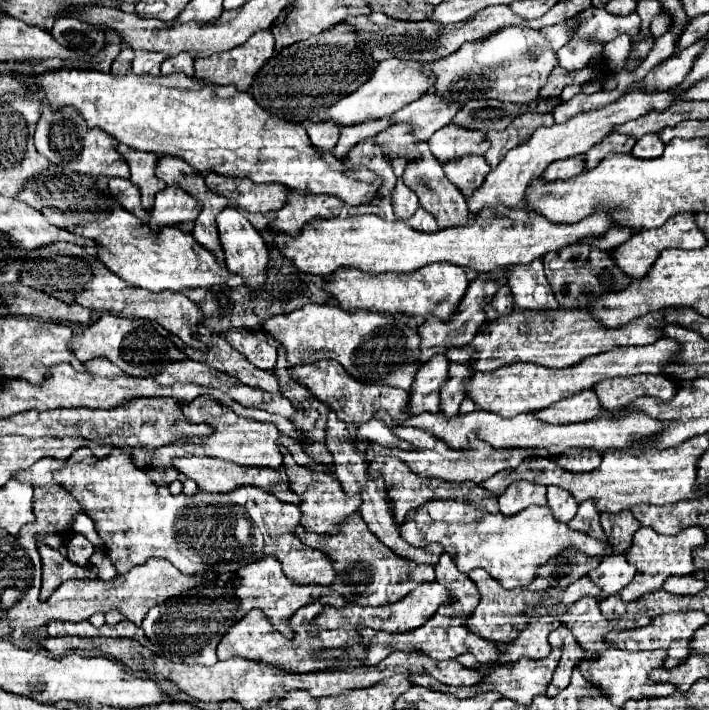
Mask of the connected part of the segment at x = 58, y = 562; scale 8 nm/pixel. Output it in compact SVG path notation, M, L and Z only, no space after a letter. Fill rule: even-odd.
M38 543L38 553L42 557L42 593L40 593L42 601L46 601L52 595L52 591L56 591L64 581L84 579L82 573L86 569L72 565L64 555L60 555L60 551Z

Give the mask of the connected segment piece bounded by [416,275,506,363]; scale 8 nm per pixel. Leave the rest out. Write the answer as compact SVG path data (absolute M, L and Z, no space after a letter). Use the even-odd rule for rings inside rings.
M498 275L498 281L494 281L494 279L474 279L474 281L470 283L466 295L462 297L456 313L454 313L448 321L442 321L442 319L438 319L438 317L432 317L432 319L428 319L424 325L420 325L420 327L416 329L416 333L420 335L420 363L430 361L430 359L432 359L434 355L438 355L438 353L446 353L448 343L450 343L450 345L456 345L456 347L466 345L466 343L476 335L476 329L486 321L486 319L484 319L484 317L486 317L484 305L492 301L492 295L498 291L500 283L506 283L502 275Z

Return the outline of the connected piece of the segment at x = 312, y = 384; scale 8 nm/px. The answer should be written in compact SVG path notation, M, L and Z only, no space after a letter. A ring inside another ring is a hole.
M316 361L308 365L294 365L290 369L290 375L302 387L306 387L318 401L326 403L344 423L362 425L364 421L370 421L372 415L380 409L386 409L396 423L402 423L410 417L408 413L404 413L404 409L408 407L408 393L404 389L390 387L390 385L364 385L356 381L350 373L346 373L342 365L338 365L336 361Z

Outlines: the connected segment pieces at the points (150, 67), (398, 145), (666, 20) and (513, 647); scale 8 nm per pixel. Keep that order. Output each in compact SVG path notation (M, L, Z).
M140 51L136 53L132 61L132 73L136 75L160 75L160 65L164 61L164 53L148 53Z
M394 123L386 131L378 133L376 139L384 147L384 151L388 151L388 155L408 163L410 159L418 159L422 155L418 149L414 149L418 139L412 131L414 127L410 123Z
M658 13L652 21L652 35L654 37L660 37L660 33L666 33L670 29L670 17L666 13Z
M544 615L544 617L532 617L530 623L526 625L526 629L508 645L496 645L500 659L498 663L514 663L522 657L528 659L544 659L550 653L550 645L548 645L548 635L550 631L558 629L560 623L556 621L554 615Z

